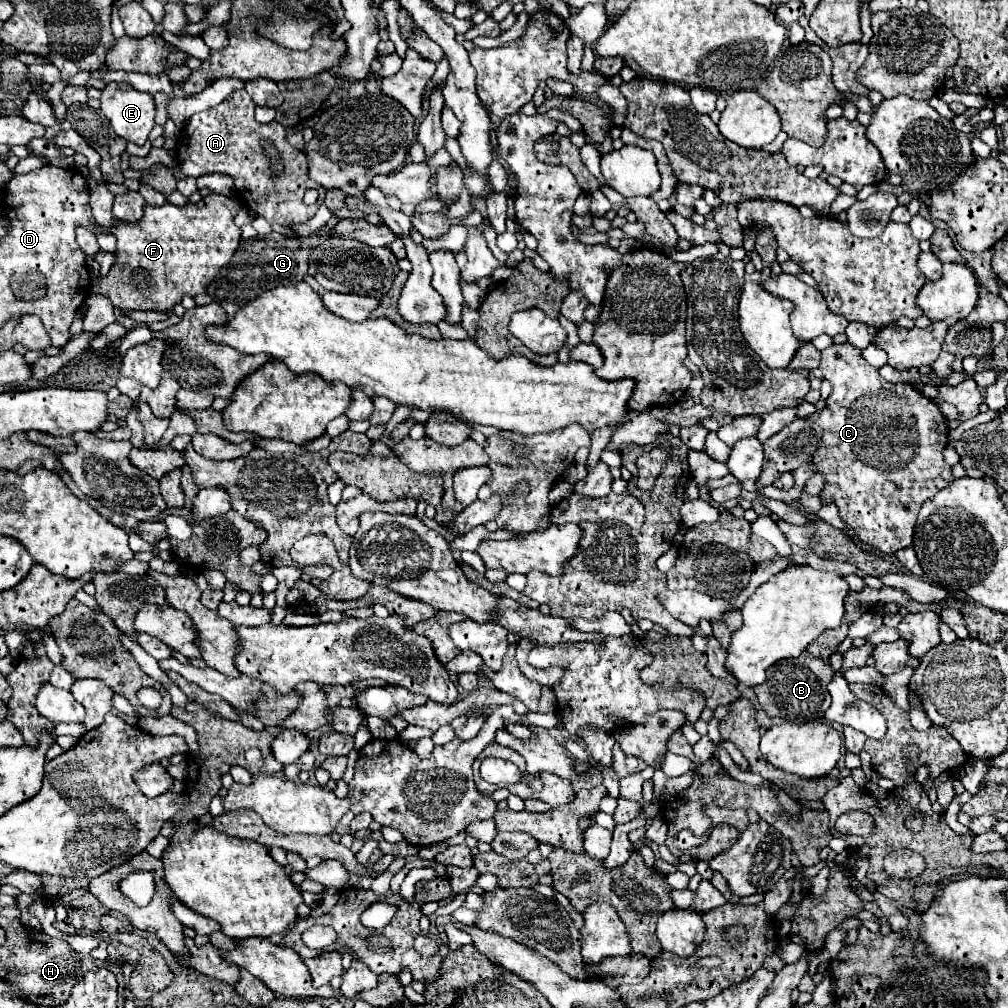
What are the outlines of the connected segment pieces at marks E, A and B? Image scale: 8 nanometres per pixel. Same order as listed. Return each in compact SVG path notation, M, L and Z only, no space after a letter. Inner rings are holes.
M107 84L101 96L101 112L107 116L115 132L127 142L143 146L155 126L155 100L147 92L135 90L131 84Z
M245 90L233 92L225 102L221 102L215 108L209 108L205 112L195 114L187 128L179 134L179 168L187 176L203 176L211 172L227 174L235 180L235 188L239 196L247 202L247 208L255 214L261 214L267 218L269 224L289 224L289 222L307 222L315 216L317 208L323 202L323 196L317 200L317 204L307 206L303 202L303 194L309 188L319 190L319 186L307 178L307 158L301 150L293 148L285 140L285 128L277 122L259 124L253 116L255 104L247 96ZM263 140L273 140L281 162L285 164L285 172L277 178L271 178L271 172L267 170L267 160L263 154Z
M803 652L797 658L779 660L771 668L767 668L767 678L761 686L755 688L755 694L769 718L783 718L797 724L815 722L823 716L825 708L831 704L831 696L827 692L827 684L831 682L831 678L833 672L829 660L821 658L811 660L811 654Z

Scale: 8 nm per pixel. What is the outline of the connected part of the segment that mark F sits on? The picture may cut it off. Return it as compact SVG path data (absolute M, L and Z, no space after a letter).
M105 184L91 186L91 208L97 224L111 230L117 238L117 262L105 278L99 278L93 292L107 296L121 310L159 310L165 312L181 302L183 296L203 294L213 276L235 254L241 230L233 218L241 210L239 202L223 194L207 194L197 204L185 206L145 206L139 222L113 222L114 195Z

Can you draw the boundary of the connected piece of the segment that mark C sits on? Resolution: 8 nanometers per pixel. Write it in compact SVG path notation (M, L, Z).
M847 342L831 344L821 350L821 372L823 378L831 382L833 392L829 394L825 408L811 416L811 420L823 430L817 452L811 456L813 470L825 476L825 486L819 498L823 506L835 504L839 508L841 520L861 542L883 554L895 554L897 550L911 546L913 526L921 504L953 482L951 466L943 460L943 450L949 444L947 420L937 404L919 394L911 384L893 384L881 378L877 368L865 362L861 350Z

